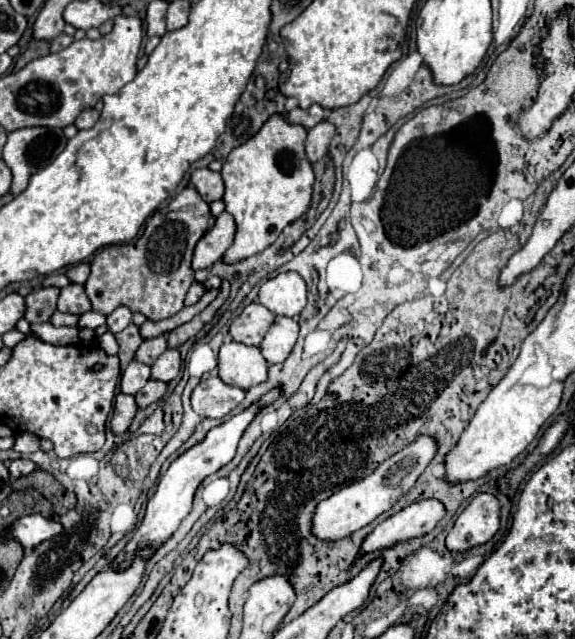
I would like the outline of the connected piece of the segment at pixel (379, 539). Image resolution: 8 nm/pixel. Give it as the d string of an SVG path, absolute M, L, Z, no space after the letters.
M437 499L417 501L399 513L391 515L383 523L379 523L361 543L359 555L383 551L395 547L403 541L411 541L415 537L423 537L439 523L445 515L445 507Z

